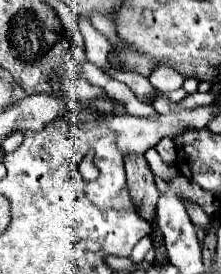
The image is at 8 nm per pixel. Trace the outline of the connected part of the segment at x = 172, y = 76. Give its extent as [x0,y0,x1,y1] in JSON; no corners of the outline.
[148,66,184,92]

